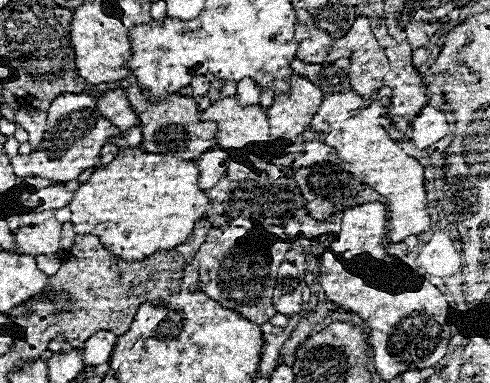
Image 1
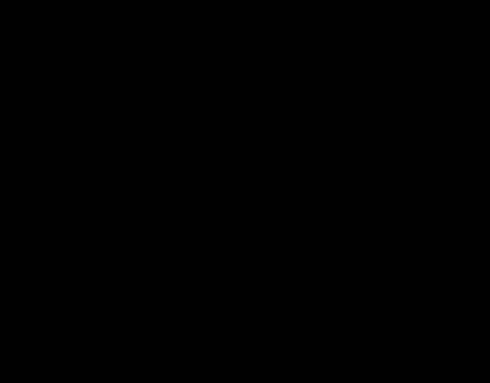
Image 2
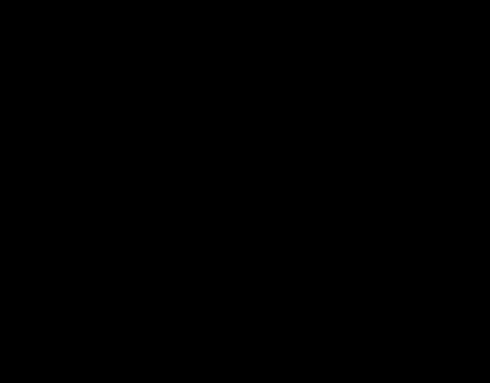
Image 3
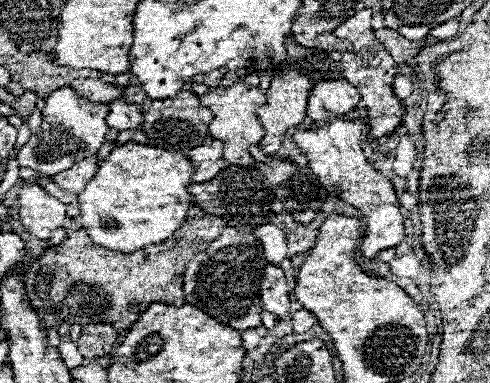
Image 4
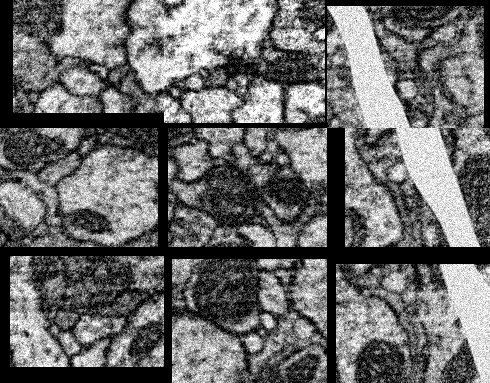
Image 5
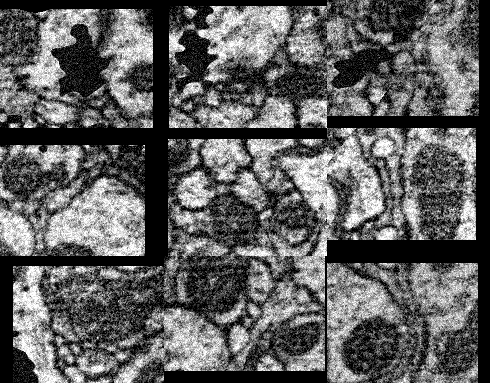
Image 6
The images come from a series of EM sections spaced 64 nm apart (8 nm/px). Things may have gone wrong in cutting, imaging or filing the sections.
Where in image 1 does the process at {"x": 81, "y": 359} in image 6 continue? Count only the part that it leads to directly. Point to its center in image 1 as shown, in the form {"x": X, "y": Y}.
{"x": 97, "y": 351}

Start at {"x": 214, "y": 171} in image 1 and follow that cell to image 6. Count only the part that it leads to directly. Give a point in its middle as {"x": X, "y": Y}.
{"x": 196, "y": 190}

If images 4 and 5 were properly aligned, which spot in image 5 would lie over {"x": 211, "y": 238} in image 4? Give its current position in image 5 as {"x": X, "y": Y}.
{"x": 204, "y": 235}

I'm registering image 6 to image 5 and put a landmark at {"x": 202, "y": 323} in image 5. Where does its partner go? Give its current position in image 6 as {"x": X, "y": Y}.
{"x": 193, "y": 317}

